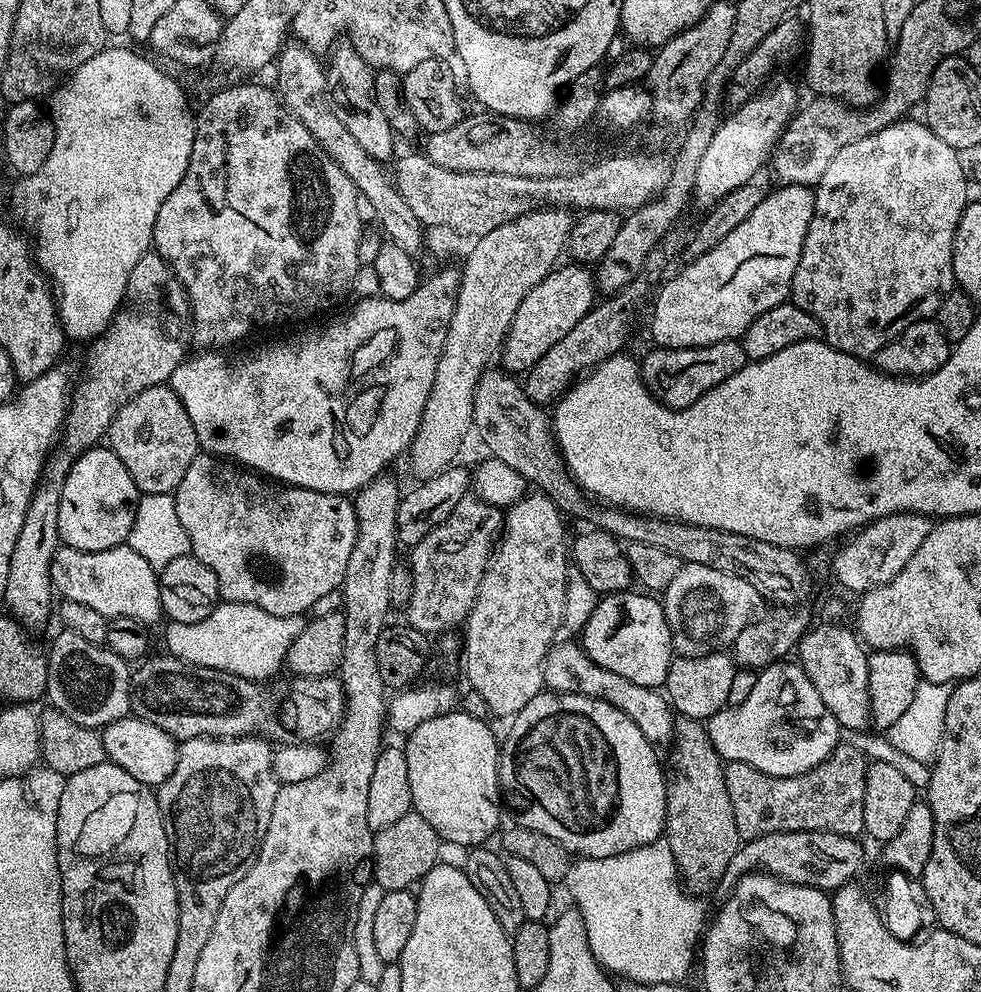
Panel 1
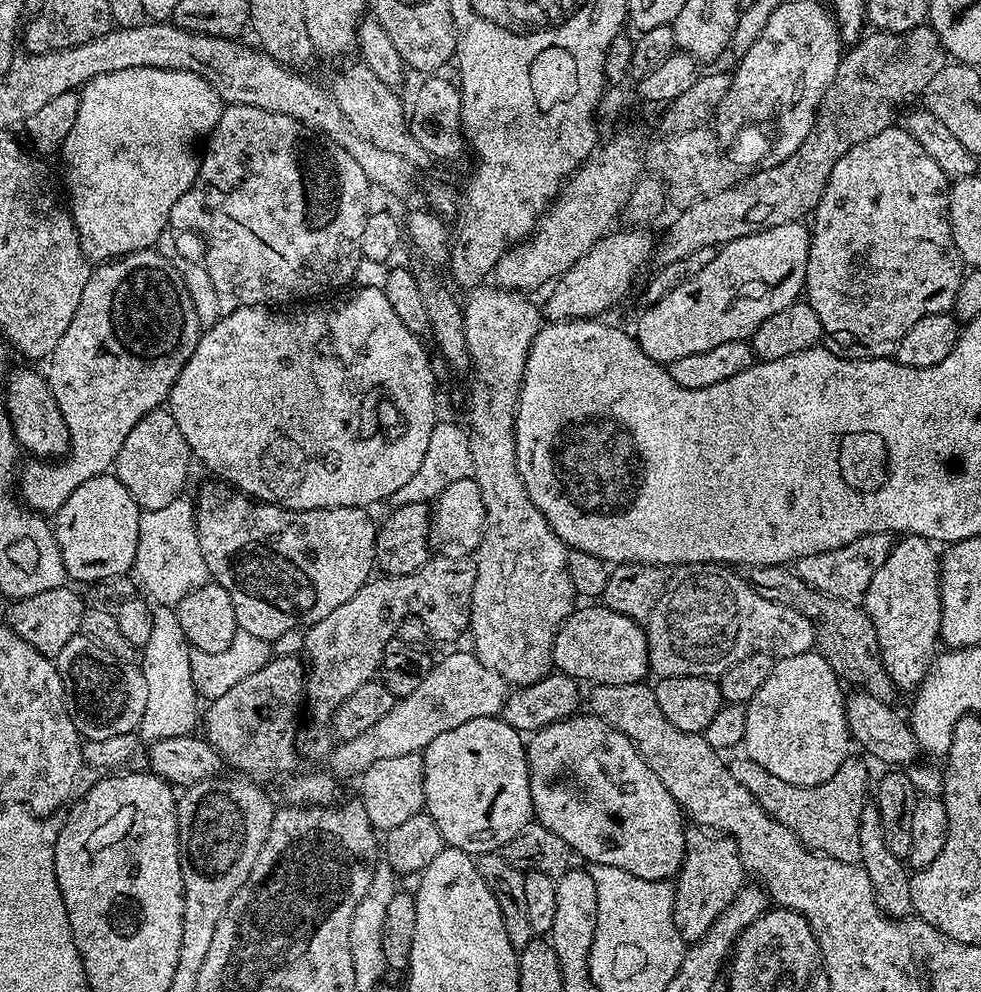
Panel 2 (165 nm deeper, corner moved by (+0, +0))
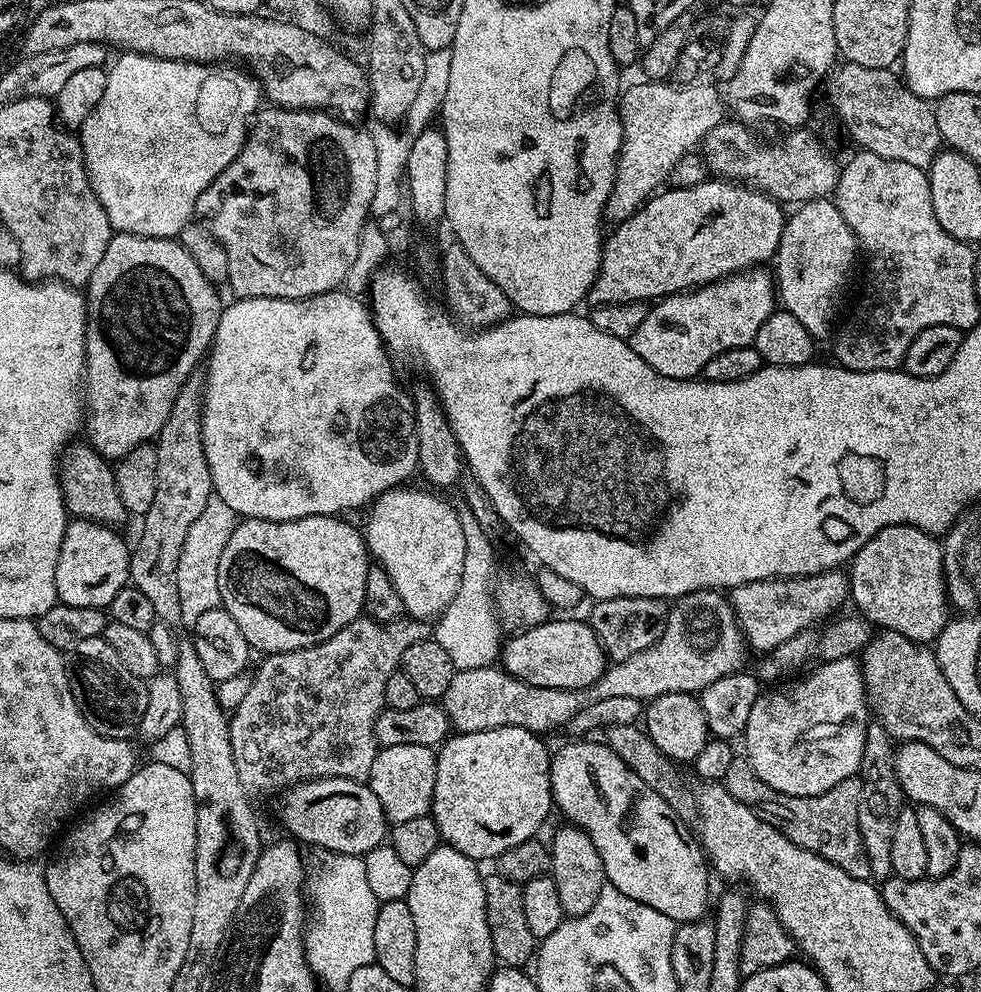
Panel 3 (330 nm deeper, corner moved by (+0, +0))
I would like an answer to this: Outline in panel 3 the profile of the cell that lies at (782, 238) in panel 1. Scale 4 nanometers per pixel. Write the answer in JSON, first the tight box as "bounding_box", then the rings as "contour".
{"bounding_box":[632,266,778,380],"contour":[[[757,266],[746,272],[735,272],[691,292],[678,292],[655,301],[646,318],[642,318],[642,326],[632,335],[634,354],[666,378],[691,380],[703,373],[710,358],[726,350],[755,345],[758,326],[778,308],[773,273],[764,271],[768,270]]]}

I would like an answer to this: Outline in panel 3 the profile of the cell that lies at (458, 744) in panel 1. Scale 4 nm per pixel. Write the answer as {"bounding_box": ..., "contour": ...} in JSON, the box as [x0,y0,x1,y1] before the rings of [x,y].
{"bounding_box":[430,726,553,862],"contour":[[[502,726],[481,732],[461,732],[449,735],[436,752],[436,781],[430,813],[440,831],[443,843],[456,848],[477,862],[495,861],[510,846],[526,842],[537,835],[548,811],[553,811],[550,786],[550,748],[543,744],[535,732],[518,726]]]}

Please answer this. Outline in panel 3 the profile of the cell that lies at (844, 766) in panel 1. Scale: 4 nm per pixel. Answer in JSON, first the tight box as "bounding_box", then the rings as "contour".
{"bounding_box":[722,758,873,879],"contour":[[[733,758],[722,783],[729,794],[738,798],[738,802],[760,813],[765,820],[779,828],[782,834],[786,834],[790,842],[838,865],[842,870],[846,870],[846,874],[850,874],[850,878],[873,879],[872,863],[864,852],[862,834],[858,830],[858,806],[862,802],[862,781],[859,775],[838,782],[838,786],[826,790],[826,794],[795,796],[782,794],[766,786],[766,782],[762,782],[762,778],[754,774],[747,759]]]}

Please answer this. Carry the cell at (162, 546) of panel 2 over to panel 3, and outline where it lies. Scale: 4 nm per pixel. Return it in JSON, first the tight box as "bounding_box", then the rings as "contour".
{"bounding_box":[178,495,238,625],"contour":[[[213,495],[206,502],[206,510],[194,518],[190,530],[186,530],[186,540],[182,542],[182,550],[178,558],[178,598],[182,600],[182,618],[184,624],[195,625],[206,610],[221,607],[218,590],[218,562],[222,562],[222,550],[226,550],[226,542],[230,542],[230,534],[234,532],[238,517],[222,498]]]}

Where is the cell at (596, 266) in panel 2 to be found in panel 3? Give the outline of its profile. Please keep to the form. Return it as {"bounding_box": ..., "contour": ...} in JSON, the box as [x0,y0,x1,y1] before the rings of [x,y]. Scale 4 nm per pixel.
{"bounding_box":[588,178,786,305],"contour":[[[719,178],[703,180],[698,186],[669,187],[668,192],[664,191],[657,191],[634,215],[619,221],[609,236],[607,233],[604,257],[600,259],[594,286],[588,291],[588,300],[593,305],[635,300],[655,302],[678,292],[691,292],[724,276],[733,276],[735,272],[767,265],[767,260],[769,263],[776,256],[786,219],[779,200],[749,185]]]}

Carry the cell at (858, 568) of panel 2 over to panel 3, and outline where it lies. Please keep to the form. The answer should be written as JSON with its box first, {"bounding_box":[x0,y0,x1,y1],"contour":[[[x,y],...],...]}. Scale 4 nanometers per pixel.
{"bounding_box":[730,570,850,654],"contour":[[[833,570],[813,576],[786,576],[779,580],[746,582],[731,589],[730,603],[744,632],[747,647],[767,654],[782,642],[797,639],[815,620],[827,621],[831,612],[839,613],[844,600],[846,604],[850,596],[849,577],[842,573]]]}

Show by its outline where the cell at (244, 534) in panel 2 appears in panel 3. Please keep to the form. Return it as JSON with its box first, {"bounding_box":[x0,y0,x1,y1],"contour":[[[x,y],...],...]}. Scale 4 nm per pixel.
{"bounding_box":[218,516,370,654],"contour":[[[307,516],[297,520],[249,520],[241,519],[236,529],[230,534],[230,542],[226,542],[226,550],[222,550],[222,562],[218,562],[218,590],[220,591],[220,602],[234,622],[242,630],[249,649],[260,651],[260,654],[271,654],[274,652],[293,652],[299,648],[309,648],[318,642],[326,642],[342,626],[361,619],[365,611],[364,595],[366,594],[366,574],[370,567],[370,553],[364,542],[361,529],[352,524],[347,524],[344,518],[335,516]]]}

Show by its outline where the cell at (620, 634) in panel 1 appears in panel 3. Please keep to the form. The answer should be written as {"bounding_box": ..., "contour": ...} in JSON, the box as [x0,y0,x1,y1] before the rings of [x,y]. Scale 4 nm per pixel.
{"bounding_box":[502,618,606,690],"contour":[[[549,618],[543,624],[509,635],[512,637],[508,641],[505,639],[502,644],[503,671],[530,686],[562,690],[588,688],[598,682],[606,667],[606,657],[591,623],[568,620],[572,618],[560,619],[564,620]]]}

